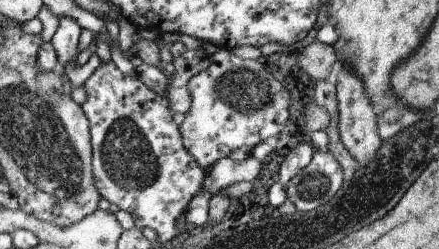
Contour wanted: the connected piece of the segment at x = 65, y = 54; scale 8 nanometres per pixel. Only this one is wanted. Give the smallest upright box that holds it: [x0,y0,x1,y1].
[50,16,81,69]

